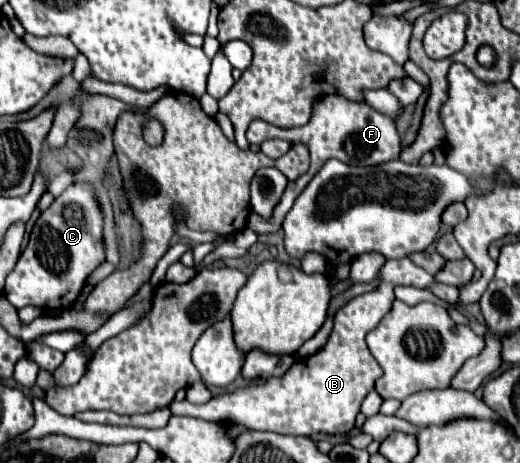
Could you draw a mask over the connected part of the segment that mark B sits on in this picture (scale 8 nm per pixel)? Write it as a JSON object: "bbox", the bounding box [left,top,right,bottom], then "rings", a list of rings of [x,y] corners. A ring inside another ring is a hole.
{"bbox":[169,257,433,437],"rings":[[[405,257],[403,259],[387,259],[385,265],[381,267],[377,279],[379,279],[379,287],[375,291],[369,291],[369,293],[363,293],[363,295],[351,299],[335,315],[333,331],[331,331],[325,347],[321,351],[317,351],[315,355],[297,359],[293,363],[293,367],[283,377],[271,377],[263,385],[249,385],[245,389],[237,389],[235,393],[213,397],[205,405],[193,405],[189,401],[173,401],[169,405],[171,413],[173,415],[189,415],[189,417],[205,419],[205,421],[231,421],[231,423],[237,423],[237,425],[245,425],[247,429],[275,431],[275,433],[281,433],[281,435],[305,435],[307,437],[307,435],[313,435],[313,433],[331,433],[331,435],[349,433],[355,427],[355,417],[359,413],[359,405],[361,405],[363,397],[373,389],[375,379],[383,373],[379,363],[375,361],[375,357],[371,355],[371,351],[367,347],[367,341],[365,341],[367,333],[373,331],[379,325],[379,321],[383,319],[383,315],[391,309],[391,303],[395,301],[393,289],[397,285],[429,287],[433,283],[433,275],[429,275],[421,267],[413,265]]]}

